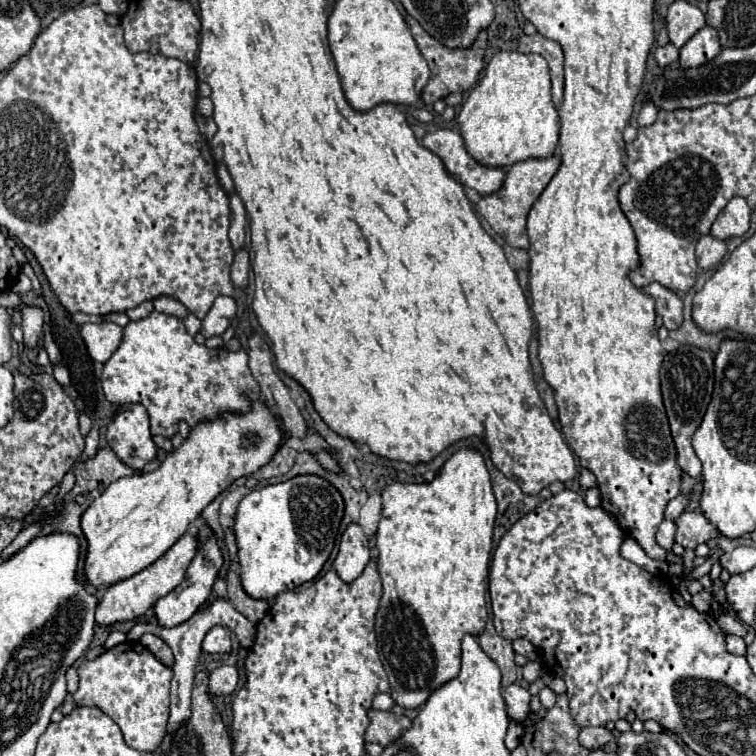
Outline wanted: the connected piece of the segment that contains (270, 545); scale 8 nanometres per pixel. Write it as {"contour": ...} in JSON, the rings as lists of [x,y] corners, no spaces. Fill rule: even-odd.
{"contour":[[[298,475],[246,495],[234,525],[244,591],[254,599],[272,601],[278,593],[312,581],[332,553],[342,509],[342,495],[316,475]]]}

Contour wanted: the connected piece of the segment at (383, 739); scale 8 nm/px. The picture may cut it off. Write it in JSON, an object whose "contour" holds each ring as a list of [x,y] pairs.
{"contour":[[[370,711],[370,727],[366,731],[368,743],[392,745],[402,731],[406,731],[412,721],[406,715],[394,715],[390,711]]]}

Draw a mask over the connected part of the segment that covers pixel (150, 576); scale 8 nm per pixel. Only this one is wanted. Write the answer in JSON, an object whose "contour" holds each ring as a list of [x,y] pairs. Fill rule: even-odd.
{"contour":[[[184,533],[160,559],[156,559],[152,565],[148,565],[146,569],[142,569],[140,573],[116,581],[114,585],[110,585],[100,601],[100,607],[96,609],[96,623],[98,625],[112,625],[116,621],[130,621],[136,619],[140,615],[144,615],[160,597],[168,595],[174,587],[180,585],[180,581],[184,579],[186,567],[190,565],[190,561],[194,559],[198,549],[198,537]]]}

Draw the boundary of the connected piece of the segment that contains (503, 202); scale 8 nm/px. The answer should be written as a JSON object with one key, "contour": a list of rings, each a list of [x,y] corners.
{"contour":[[[554,155],[550,159],[528,159],[514,163],[506,171],[506,179],[502,187],[496,193],[480,197],[480,201],[474,205],[474,209],[488,221],[488,225],[496,231],[496,235],[510,247],[528,249],[528,235],[526,235],[526,217],[534,201],[540,197],[540,193],[546,189],[550,179],[556,175],[560,167],[560,157]]]}

